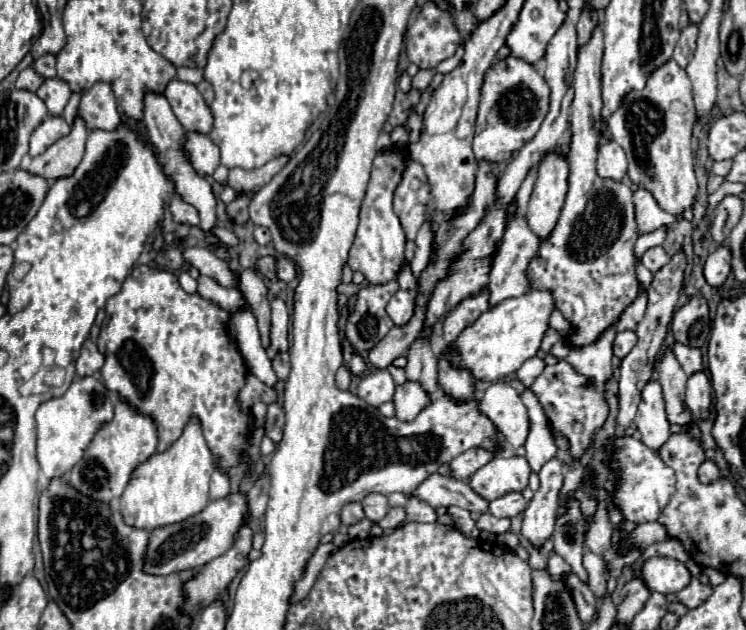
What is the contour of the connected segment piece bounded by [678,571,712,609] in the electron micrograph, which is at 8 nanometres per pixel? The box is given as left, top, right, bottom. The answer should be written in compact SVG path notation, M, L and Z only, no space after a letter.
M698 571L694 573L692 581L678 593L678 601L682 605L686 605L688 609L696 609L700 607L700 603L704 603L708 597L712 595L712 587L710 585L702 585L698 581Z

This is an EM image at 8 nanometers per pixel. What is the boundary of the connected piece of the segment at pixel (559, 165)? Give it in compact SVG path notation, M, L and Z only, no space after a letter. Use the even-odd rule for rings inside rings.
M558 149L550 151L538 165L538 179L528 205L528 227L540 241L554 231L566 199L568 161Z

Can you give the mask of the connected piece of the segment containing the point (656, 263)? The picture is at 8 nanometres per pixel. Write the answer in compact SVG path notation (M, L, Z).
M652 247L652 249L648 249L644 253L642 263L646 265L646 269L650 269L652 273L656 273L656 271L660 271L668 263L668 255L666 255L666 251L662 247Z

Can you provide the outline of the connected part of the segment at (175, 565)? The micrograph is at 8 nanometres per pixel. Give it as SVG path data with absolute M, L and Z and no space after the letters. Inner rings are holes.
M236 493L218 501L210 501L204 511L188 517L184 523L174 523L168 527L154 529L150 533L150 543L144 553L144 571L148 575L172 575L180 571L194 571L208 561L224 555L242 527L246 517L246 497Z

